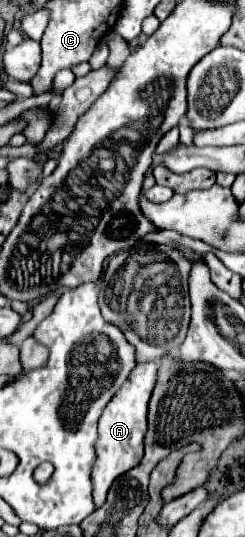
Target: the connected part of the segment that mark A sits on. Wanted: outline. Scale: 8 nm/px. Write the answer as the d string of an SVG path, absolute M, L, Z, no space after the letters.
M148 361L148 363L138 363L132 371L132 375L126 379L124 387L112 397L112 403L104 409L100 421L98 421L98 441L96 441L96 465L92 471L94 479L94 501L96 507L100 507L106 501L106 493L112 485L112 481L126 473L128 469L136 467L144 455L144 433L146 433L146 413L148 413L148 399L150 393L156 385L158 377L158 363Z

